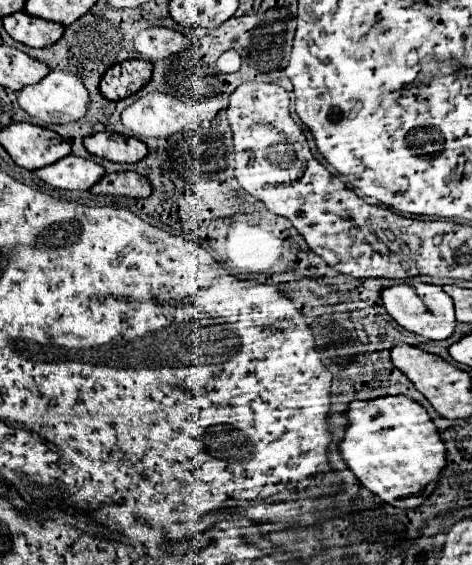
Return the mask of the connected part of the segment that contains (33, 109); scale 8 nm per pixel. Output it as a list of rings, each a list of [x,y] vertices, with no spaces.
[[[54,70],[48,76],[44,76],[38,84],[22,88],[18,92],[18,104],[24,112],[28,112],[32,118],[44,124],[68,124],[68,122],[76,122],[86,114],[88,90],[84,88],[84,84],[80,84],[78,76],[72,76],[70,72]]]

